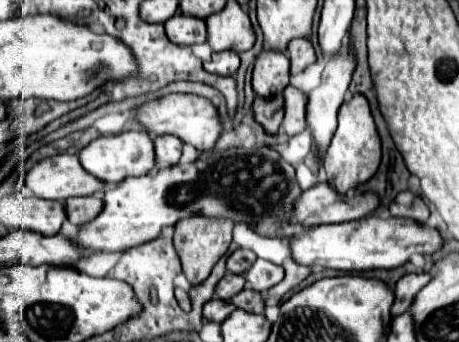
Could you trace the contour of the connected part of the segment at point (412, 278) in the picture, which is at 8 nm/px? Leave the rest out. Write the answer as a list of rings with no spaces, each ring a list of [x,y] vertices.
[[[407,274],[395,284],[395,304],[391,308],[393,316],[403,314],[411,306],[411,298],[415,298],[417,290],[421,290],[431,280],[431,274]]]

